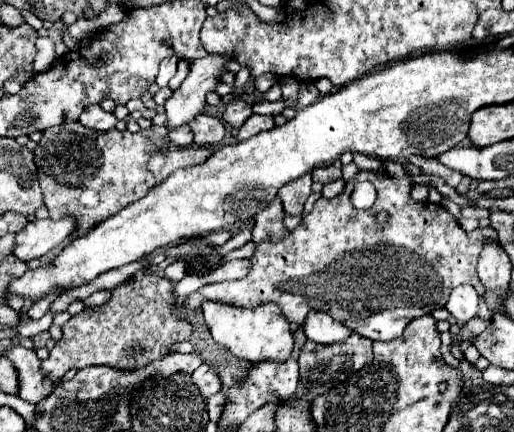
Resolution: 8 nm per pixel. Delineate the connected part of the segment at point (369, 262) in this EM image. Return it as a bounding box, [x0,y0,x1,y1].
[183,171,497,341]

